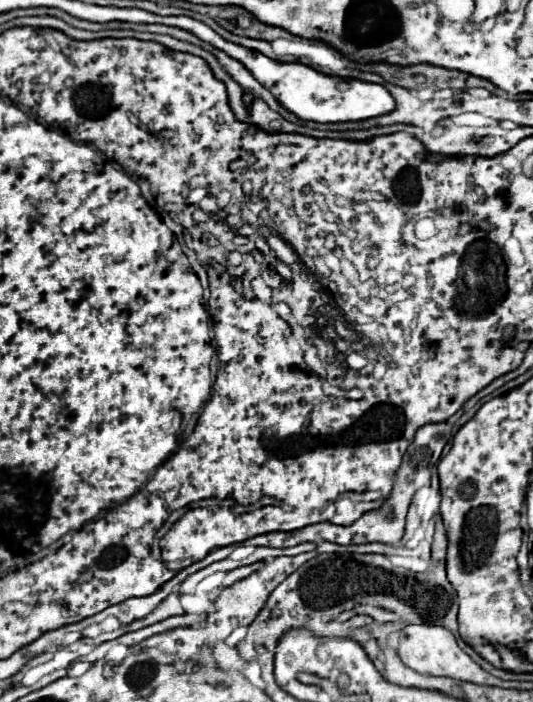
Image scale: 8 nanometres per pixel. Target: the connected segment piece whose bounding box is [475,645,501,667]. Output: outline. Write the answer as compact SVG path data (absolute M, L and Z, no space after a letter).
M477 645L475 651L477 651L483 659L487 659L493 667L501 667L501 659L499 659L497 651L493 649L493 645Z

